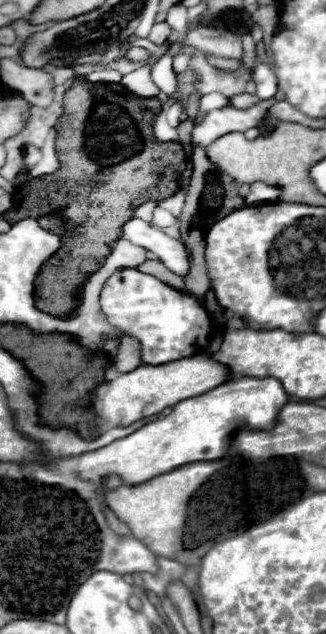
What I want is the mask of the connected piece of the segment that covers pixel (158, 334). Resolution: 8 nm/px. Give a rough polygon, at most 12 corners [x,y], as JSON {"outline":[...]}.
{"outline":[[115,272],[101,292],[143,364],[203,352],[213,320],[151,274]]}

